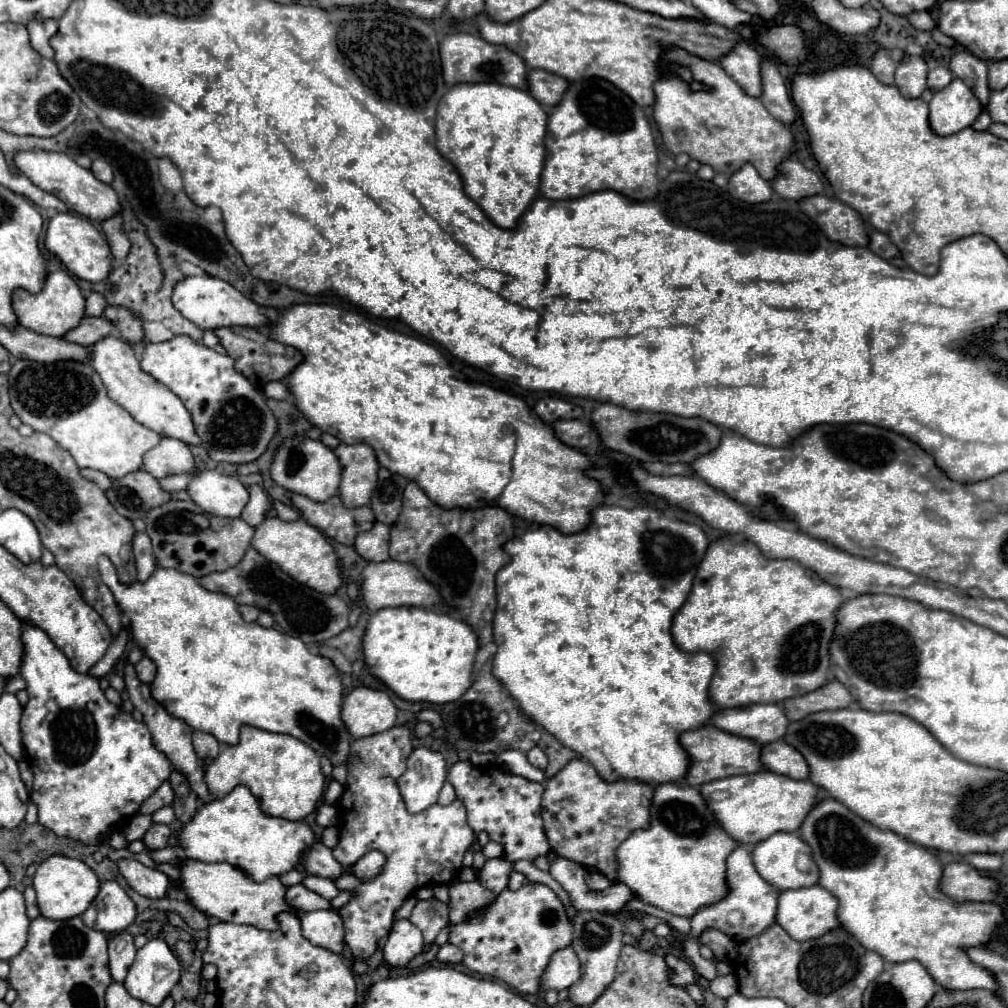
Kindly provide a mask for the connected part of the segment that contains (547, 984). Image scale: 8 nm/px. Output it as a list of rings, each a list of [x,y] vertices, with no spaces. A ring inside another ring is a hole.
[[[571,946],[561,948],[551,956],[551,960],[549,960],[549,964],[541,976],[539,990],[541,992],[545,992],[545,990],[557,990],[559,992],[563,988],[569,988],[571,984],[575,984],[579,980],[579,976],[581,976],[579,970],[581,970],[579,960],[577,960],[573,948]]]

